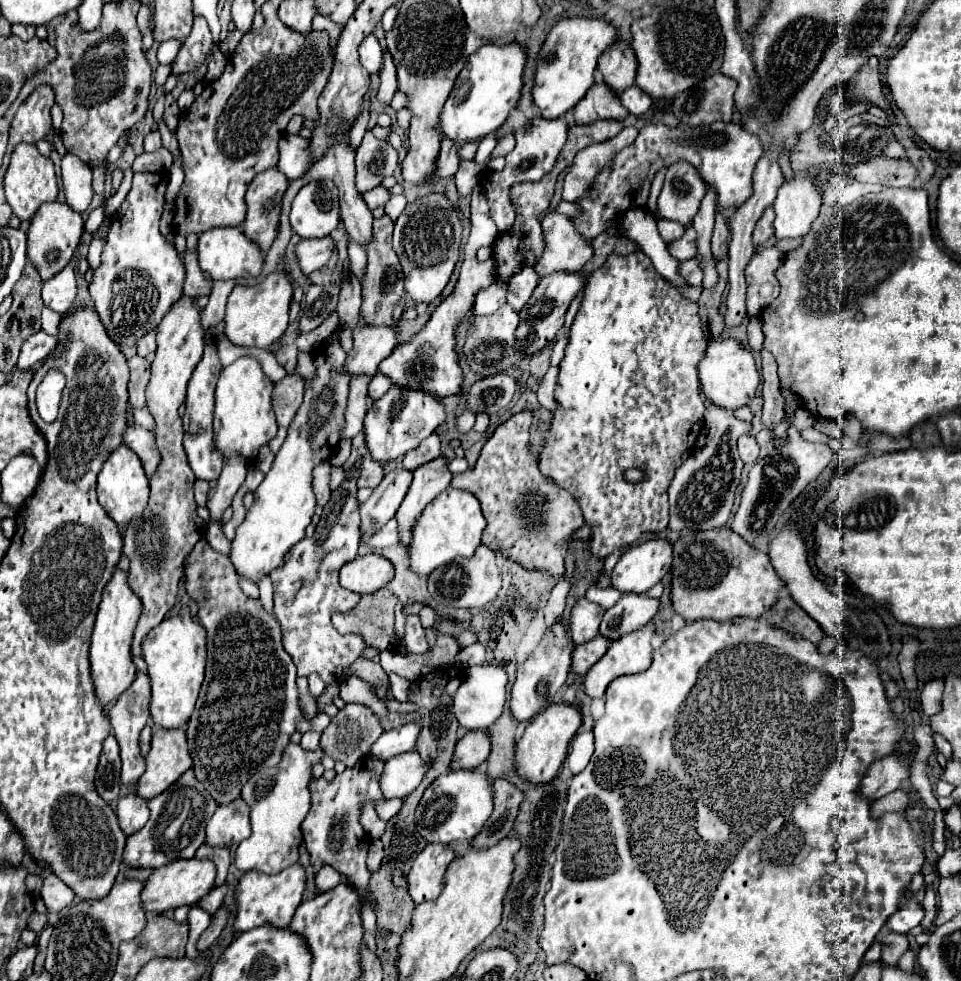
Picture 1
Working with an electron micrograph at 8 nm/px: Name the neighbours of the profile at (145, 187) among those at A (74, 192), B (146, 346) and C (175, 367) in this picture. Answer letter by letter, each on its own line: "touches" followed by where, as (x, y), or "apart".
A: apart
B: touches (143, 336)
C: touches (167, 311)

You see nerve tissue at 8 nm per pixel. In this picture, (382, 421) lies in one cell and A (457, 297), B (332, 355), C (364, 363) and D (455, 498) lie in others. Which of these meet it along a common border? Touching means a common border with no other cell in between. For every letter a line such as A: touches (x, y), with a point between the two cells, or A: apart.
A: touches (419, 390)
B: apart
C: apart
D: apart

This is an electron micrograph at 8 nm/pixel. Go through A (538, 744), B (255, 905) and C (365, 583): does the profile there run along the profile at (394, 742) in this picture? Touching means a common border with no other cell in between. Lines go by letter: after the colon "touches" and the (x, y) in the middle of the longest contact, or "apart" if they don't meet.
A: apart
B: apart
C: apart

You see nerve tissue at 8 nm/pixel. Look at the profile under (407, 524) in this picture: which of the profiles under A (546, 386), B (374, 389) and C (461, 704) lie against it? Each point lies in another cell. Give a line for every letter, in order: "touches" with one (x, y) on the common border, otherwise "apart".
A: apart
B: apart
C: apart

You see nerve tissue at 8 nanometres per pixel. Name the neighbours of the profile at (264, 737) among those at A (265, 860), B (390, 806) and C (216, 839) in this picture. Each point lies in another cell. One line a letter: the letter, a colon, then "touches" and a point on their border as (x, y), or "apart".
A: touches (263, 769)
B: apart
C: touches (230, 802)

